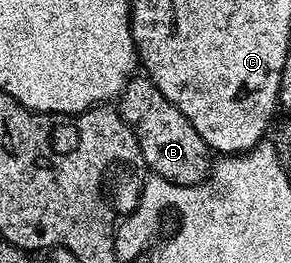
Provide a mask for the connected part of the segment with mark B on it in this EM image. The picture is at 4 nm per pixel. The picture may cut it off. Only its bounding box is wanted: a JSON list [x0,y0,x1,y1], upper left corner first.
[117,75,213,185]

